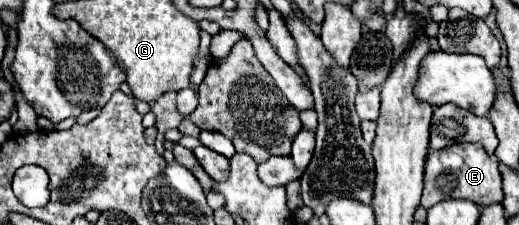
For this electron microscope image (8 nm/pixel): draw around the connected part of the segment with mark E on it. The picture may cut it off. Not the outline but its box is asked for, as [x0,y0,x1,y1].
[421,143,501,209]

